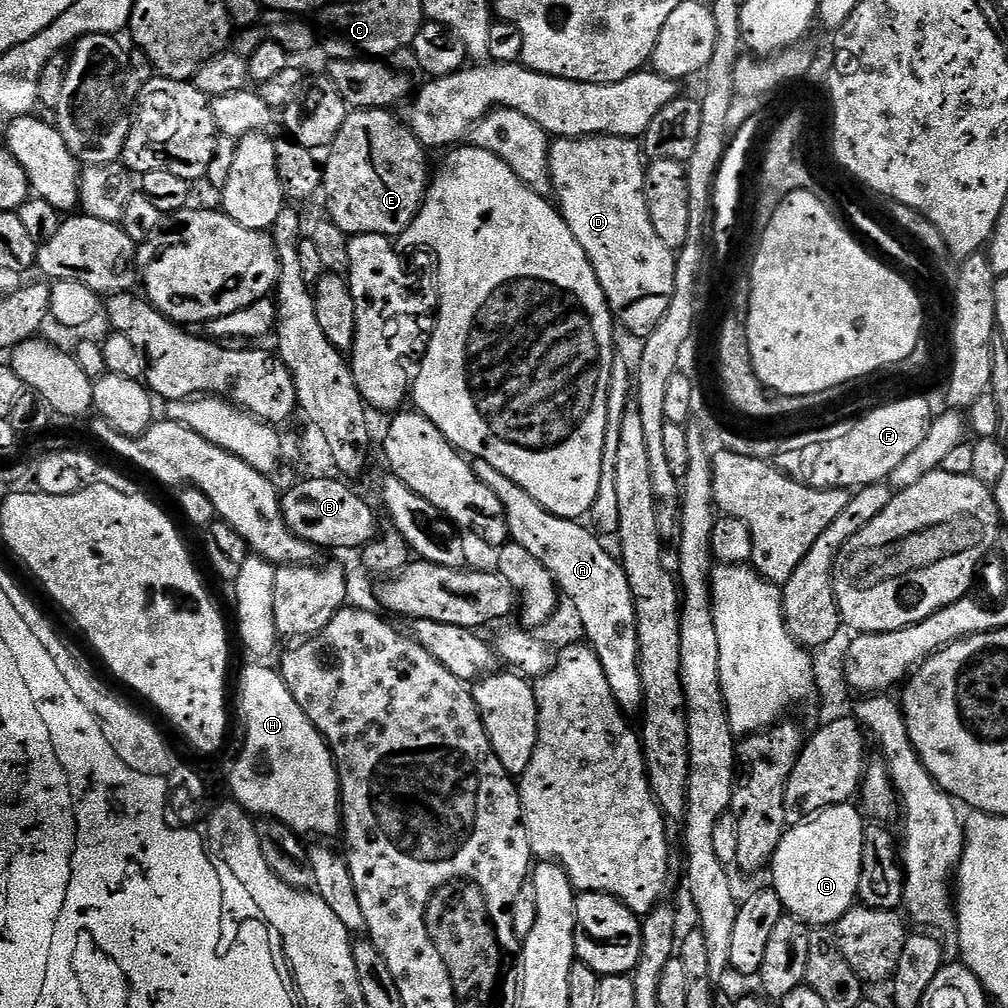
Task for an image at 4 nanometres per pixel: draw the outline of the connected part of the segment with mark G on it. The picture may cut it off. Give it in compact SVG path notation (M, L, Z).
M849 802L835 804L832 808L823 808L811 820L805 820L802 824L793 824L785 831L782 842L778 842L778 850L772 856L770 884L780 901L784 903L784 911L787 915L797 916L809 926L832 926L842 918L842 914L853 908L860 891L865 827L866 820L861 809L855 803Z

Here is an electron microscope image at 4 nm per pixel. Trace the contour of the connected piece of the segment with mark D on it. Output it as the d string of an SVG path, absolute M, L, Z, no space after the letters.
M627 136L556 138L550 144L548 176L556 191L554 203L582 250L586 250L613 317L640 337L647 337L662 322L676 290L676 252L658 238L654 222L650 222L644 193L645 171L646 157L641 145Z

